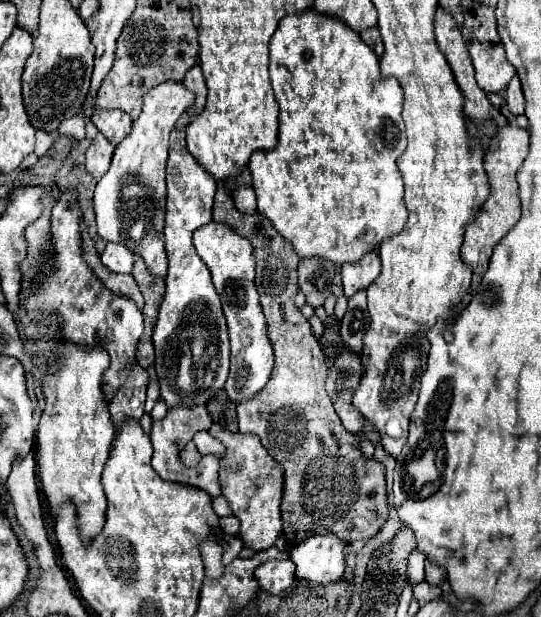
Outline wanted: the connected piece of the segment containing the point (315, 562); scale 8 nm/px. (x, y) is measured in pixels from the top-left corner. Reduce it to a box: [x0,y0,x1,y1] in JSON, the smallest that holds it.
[290,535,344,585]

